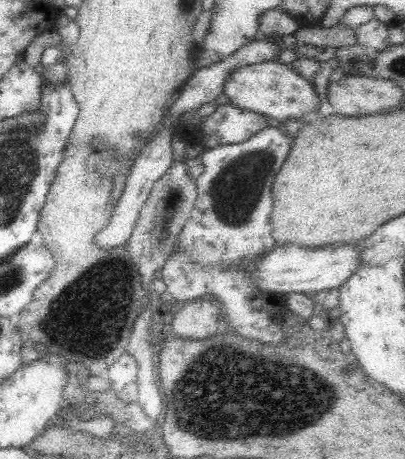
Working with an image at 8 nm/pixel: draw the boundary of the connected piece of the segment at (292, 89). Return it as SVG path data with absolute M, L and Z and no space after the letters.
M275 60L249 64L235 70L234 74L224 81L224 94L229 97L232 105L242 110L253 111L281 122L296 117L307 124L321 116L320 96L316 94L309 80L300 76L290 64Z

